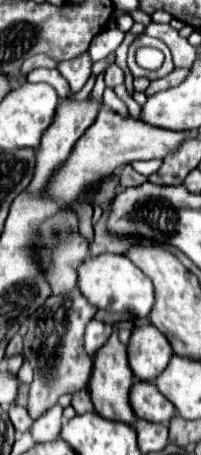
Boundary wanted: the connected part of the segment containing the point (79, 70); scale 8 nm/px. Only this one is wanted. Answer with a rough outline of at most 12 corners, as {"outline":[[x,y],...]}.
{"outline":[[88,53],[58,63],[56,69],[78,93],[92,73]]}

